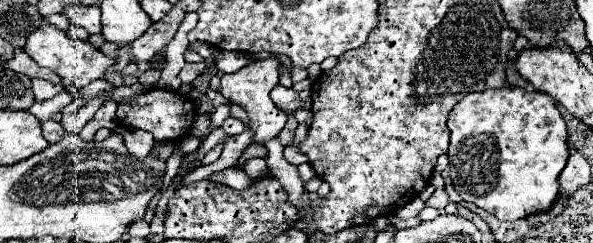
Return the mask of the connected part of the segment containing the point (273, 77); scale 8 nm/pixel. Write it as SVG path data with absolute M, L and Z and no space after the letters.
M268 57L268 59L260 59L260 61L254 61L242 69L238 69L236 73L230 73L230 75L222 75L220 79L220 93L240 105L248 117L250 117L250 129L254 131L254 143L266 143L270 141L272 137L276 137L284 125L286 125L286 113L280 111L272 99L270 99L270 91L278 85L278 59L276 57Z

